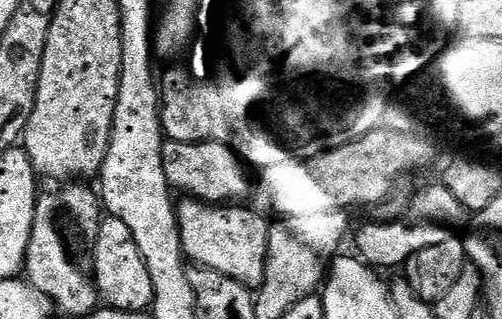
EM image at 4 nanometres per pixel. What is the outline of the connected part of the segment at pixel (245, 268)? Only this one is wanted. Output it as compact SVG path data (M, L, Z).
M188 196L182 197L175 206L177 227L181 237L181 251L184 252L190 263L206 266L208 270L214 270L223 276L231 276L231 280L235 280L239 284L256 288L261 286L265 279L265 260L270 223L252 209L240 210L241 208L237 204L210 204Z

